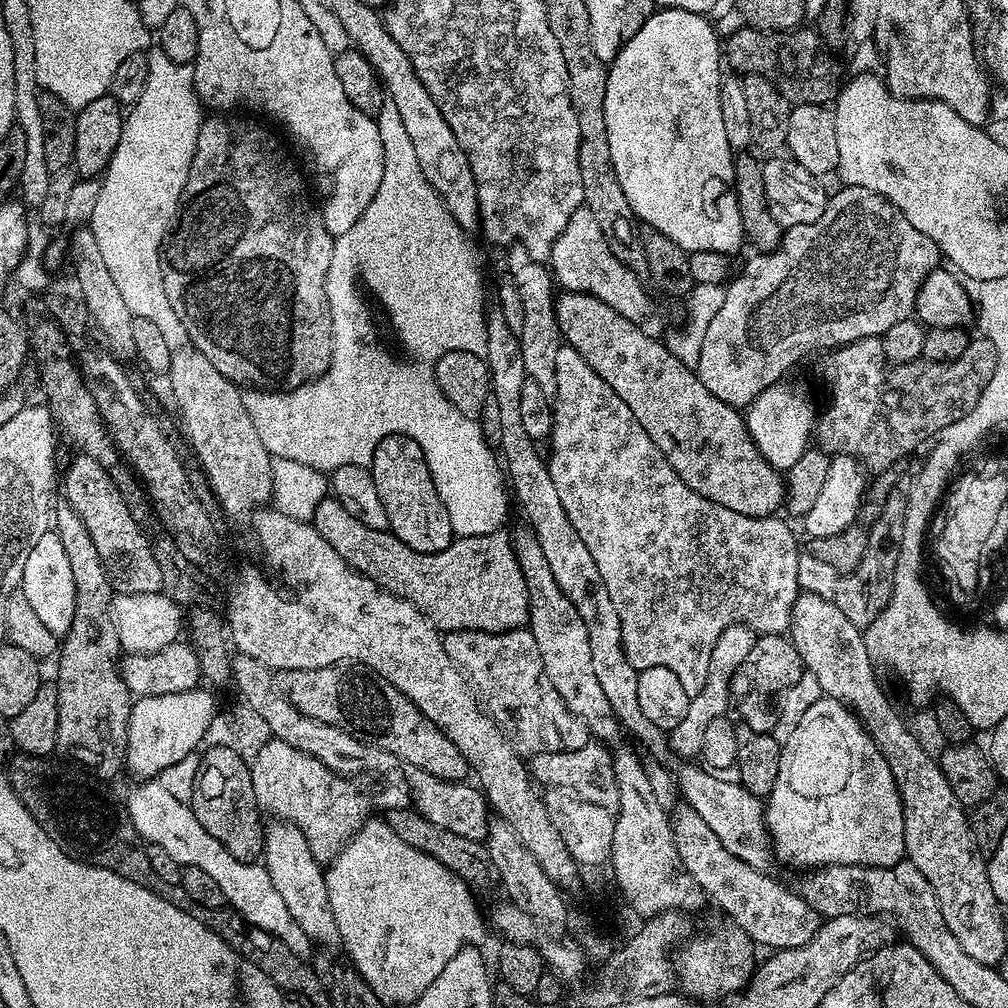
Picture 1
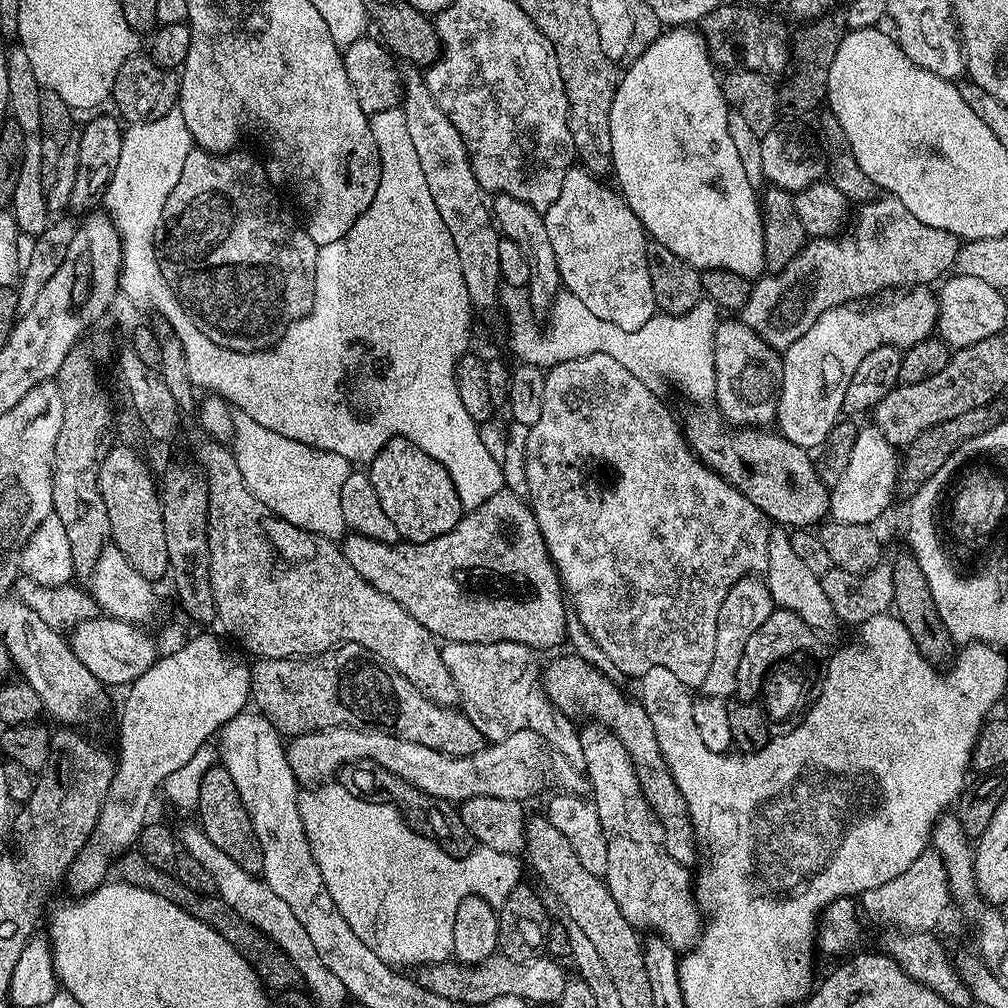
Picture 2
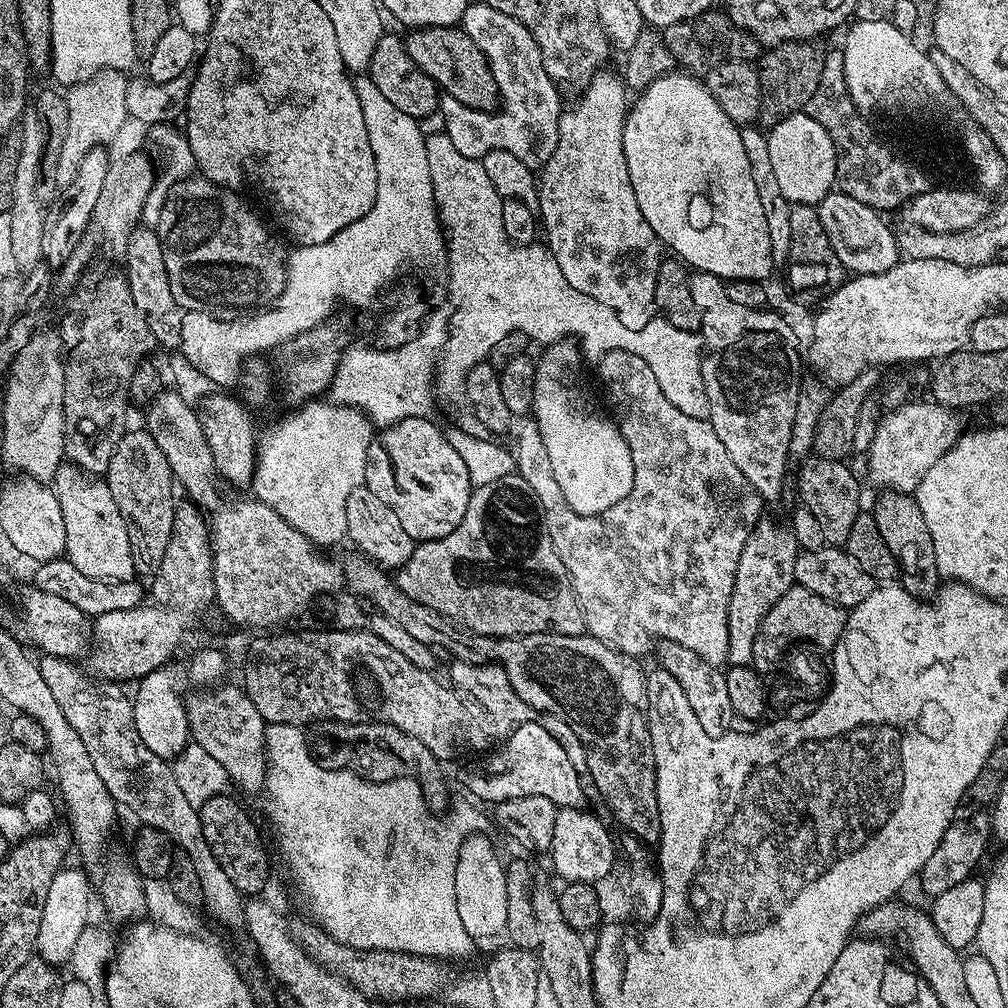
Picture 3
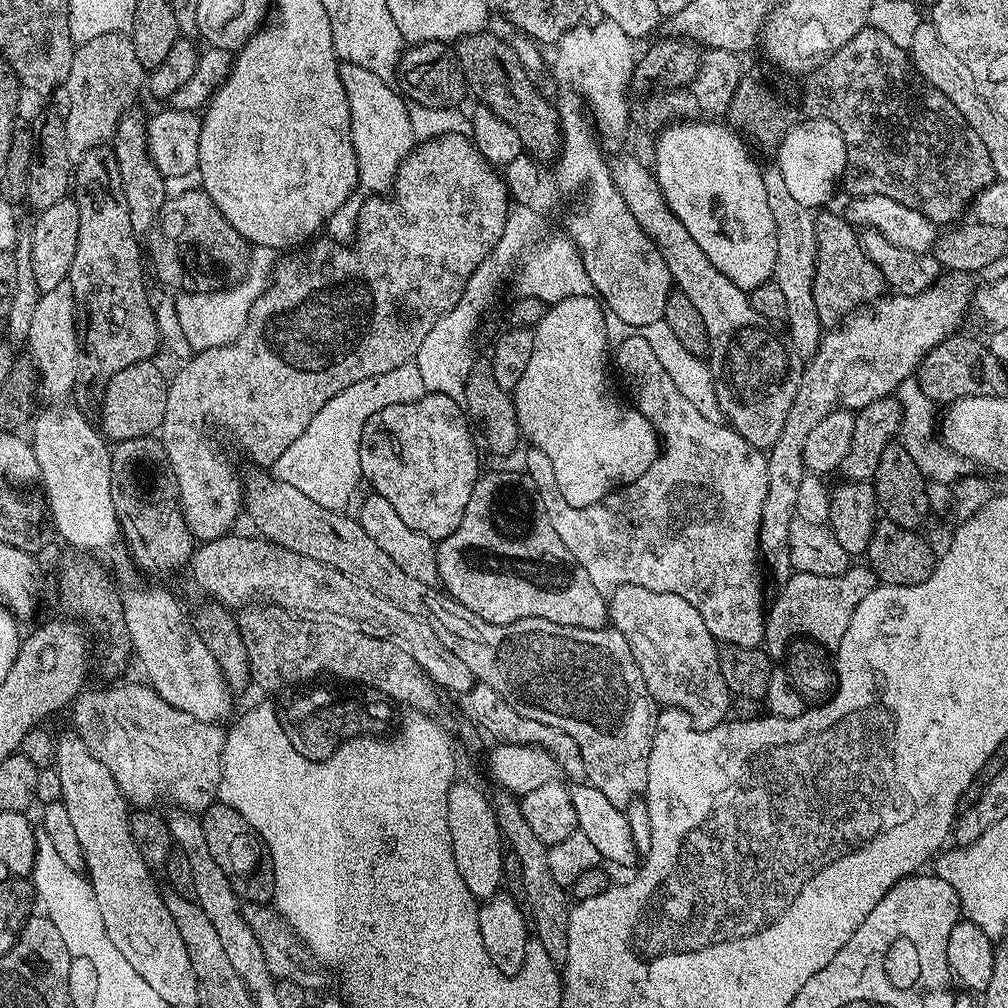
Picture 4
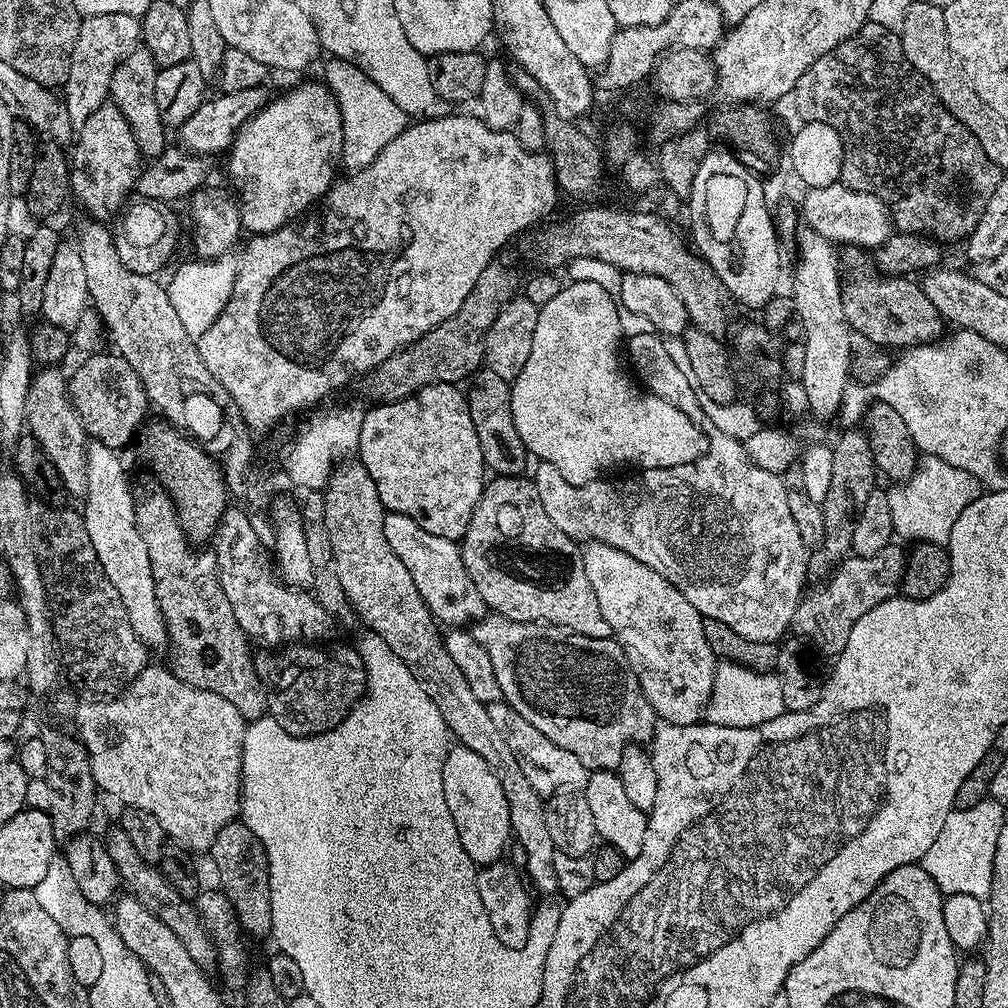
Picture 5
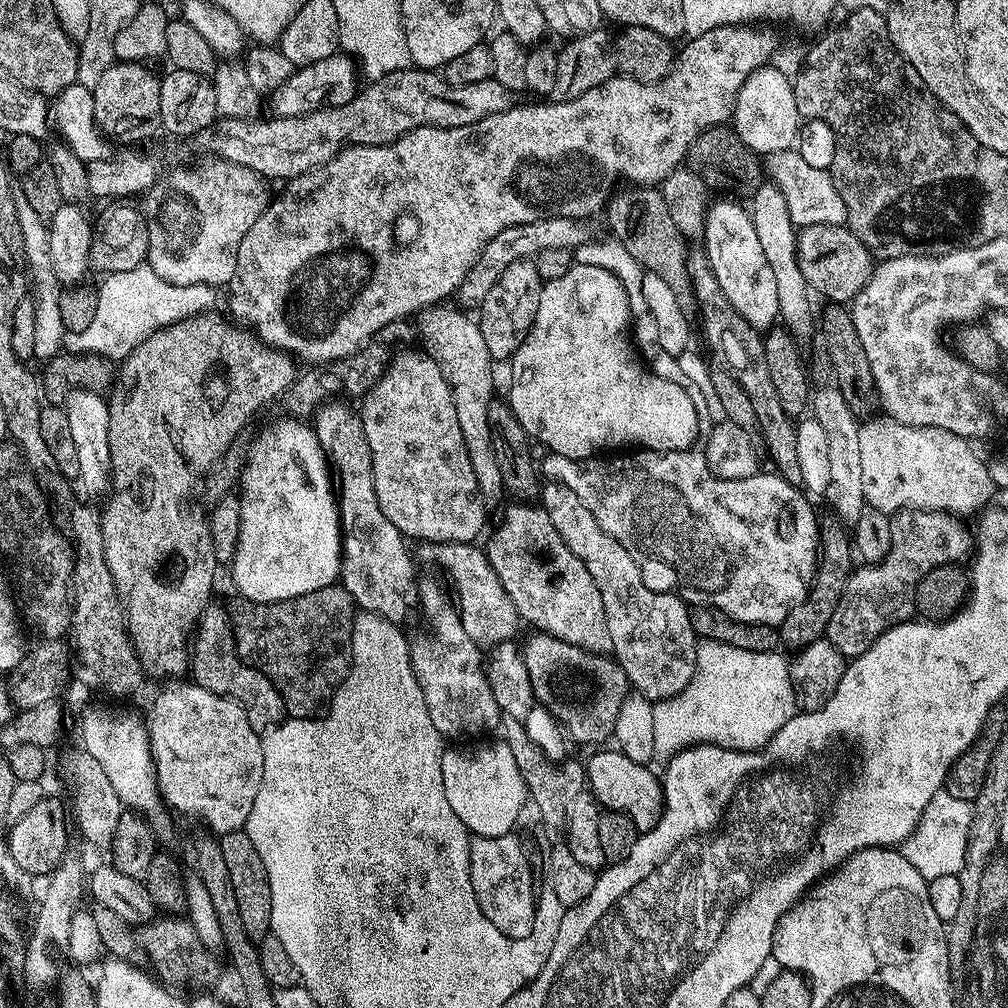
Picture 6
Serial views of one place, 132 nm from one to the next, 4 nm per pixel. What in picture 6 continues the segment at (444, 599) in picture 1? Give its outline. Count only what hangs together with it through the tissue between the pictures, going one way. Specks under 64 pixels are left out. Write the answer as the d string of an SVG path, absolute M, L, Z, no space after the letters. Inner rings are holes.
M512 502L501 514L492 537L489 538L488 544L486 543L486 551L494 574L502 582L506 594L510 594L510 602L514 602L516 612L525 625L533 624L536 632L547 632L549 636L562 642L570 642L599 656L607 656L612 652L610 626L606 626L602 594L598 594L598 586L594 586L590 570L586 570L574 550L570 550L570 546L562 542L562 538L554 530L554 522L550 522L550 514L546 514L542 506L532 502Z

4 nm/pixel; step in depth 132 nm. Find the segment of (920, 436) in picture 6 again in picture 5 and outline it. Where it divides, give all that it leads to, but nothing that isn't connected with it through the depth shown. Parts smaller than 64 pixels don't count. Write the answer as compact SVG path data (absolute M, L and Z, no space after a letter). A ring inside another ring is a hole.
M928 462L928 465L917 467L915 472L896 493L888 496L888 506L892 515L892 527L897 537L905 536L911 542L923 542L926 544L947 545L950 538L950 530L954 530L954 522L958 522L958 514L966 510L966 506L978 495L977 481L969 477L965 472L957 471L941 462Z

